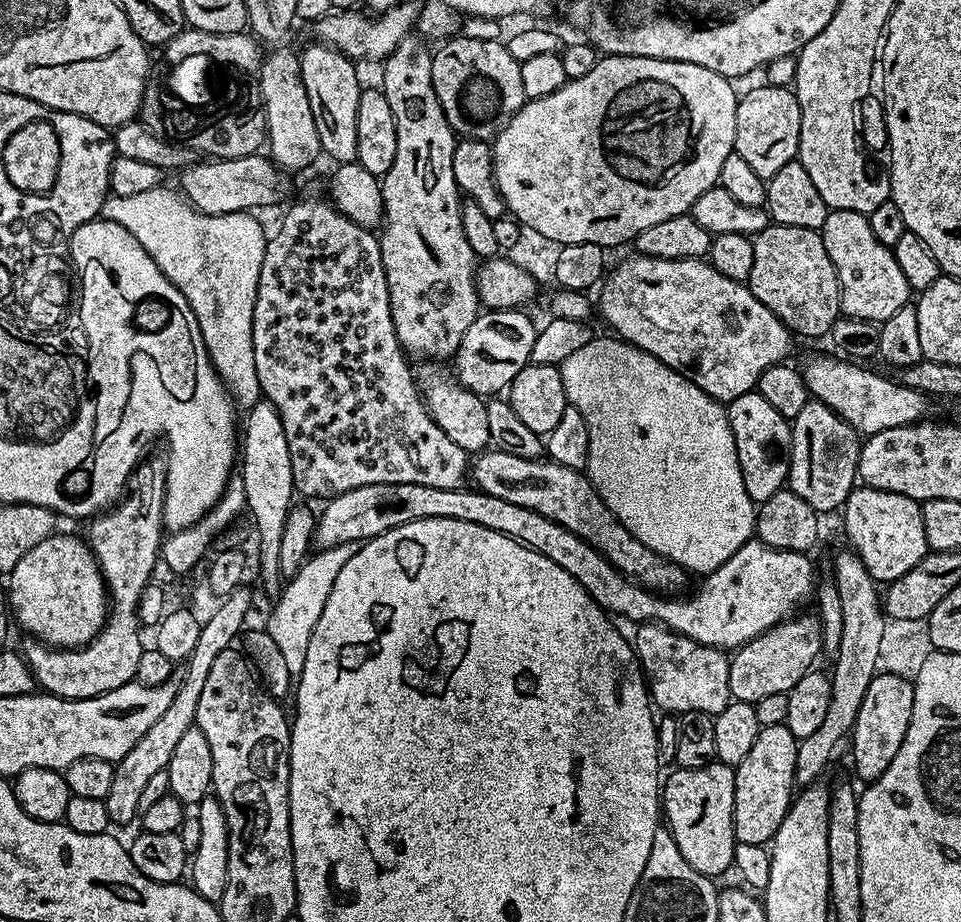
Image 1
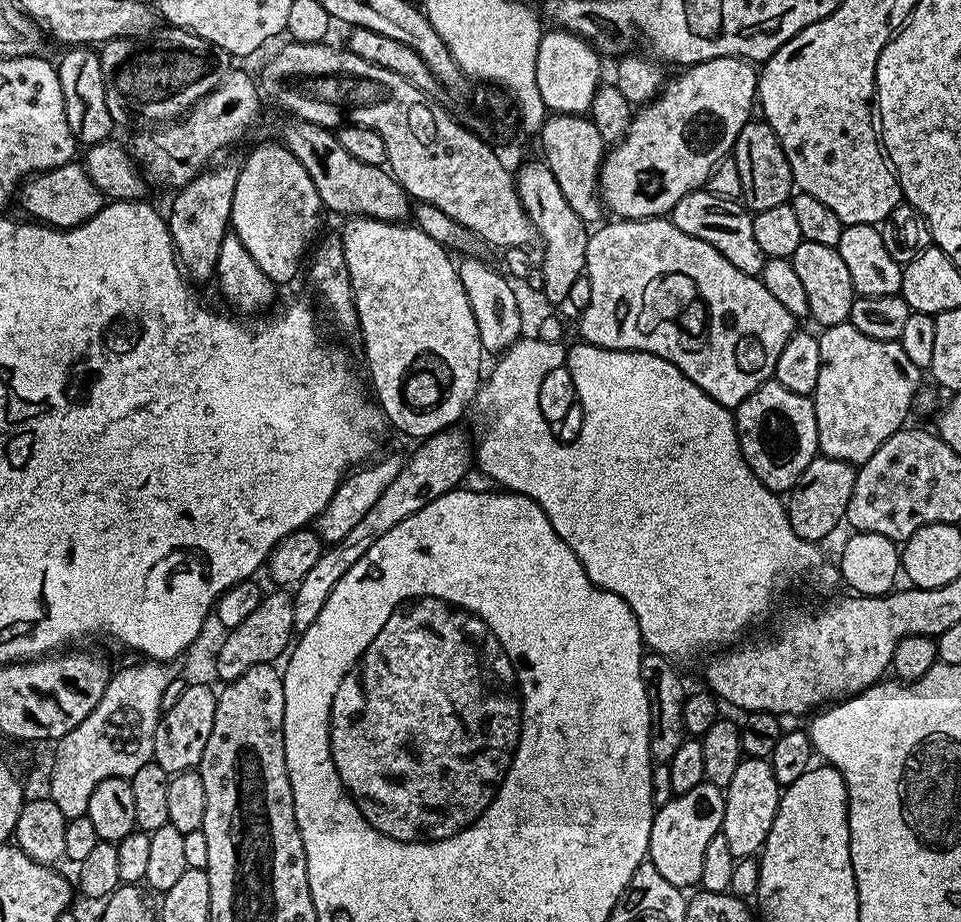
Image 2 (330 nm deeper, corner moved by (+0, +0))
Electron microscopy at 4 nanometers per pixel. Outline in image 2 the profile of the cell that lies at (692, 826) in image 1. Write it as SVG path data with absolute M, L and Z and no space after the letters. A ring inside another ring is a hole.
M707 782L694 786L694 790L673 795L666 806L655 809L650 830L647 859L675 888L688 890L691 884L702 880L703 859L707 846L724 827L724 794Z

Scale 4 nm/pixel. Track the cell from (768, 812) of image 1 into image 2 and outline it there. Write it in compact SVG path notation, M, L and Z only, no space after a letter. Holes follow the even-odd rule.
M745 758L740 761L738 771L734 778L730 778L724 794L724 827L722 832L726 836L727 845L730 846L730 854L736 858L755 857L761 851L770 834L770 826L774 826L776 811L780 808L782 799L782 786L774 778L774 770L771 763L764 758Z

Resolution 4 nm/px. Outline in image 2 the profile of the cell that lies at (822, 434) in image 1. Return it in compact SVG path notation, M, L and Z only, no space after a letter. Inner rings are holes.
M847 322L824 328L821 333L822 370L818 370L818 386L812 396L818 422L818 452L859 466L886 438L905 427L904 419L916 400L922 370L906 358L899 340L866 338L862 330Z

